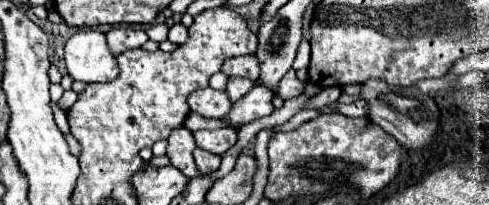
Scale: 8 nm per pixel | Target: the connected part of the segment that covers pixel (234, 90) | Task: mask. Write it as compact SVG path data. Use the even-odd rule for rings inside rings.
M229 77L229 83L227 83L227 95L233 99L233 101L237 101L237 99L241 99L247 91L251 91L255 87L255 81L251 81L251 79L243 79L243 77Z

